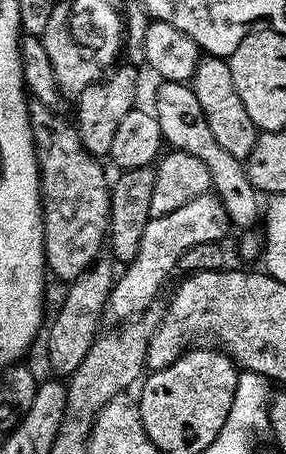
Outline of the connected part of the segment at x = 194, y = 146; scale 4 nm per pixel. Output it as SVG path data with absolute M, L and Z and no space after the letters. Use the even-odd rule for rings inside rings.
M164 81L158 84L155 93L157 109L155 116L161 128L161 140L170 150L195 155L207 167L211 175L211 189L215 196L223 203L229 216L230 226L238 230L249 231L258 224L263 213L263 201L259 190L251 183L245 170L246 162L235 159L231 151L223 151L219 143L215 143L215 135L211 135L211 127L207 124L207 115L203 115L203 107L199 107L199 99L190 84L179 81Z

